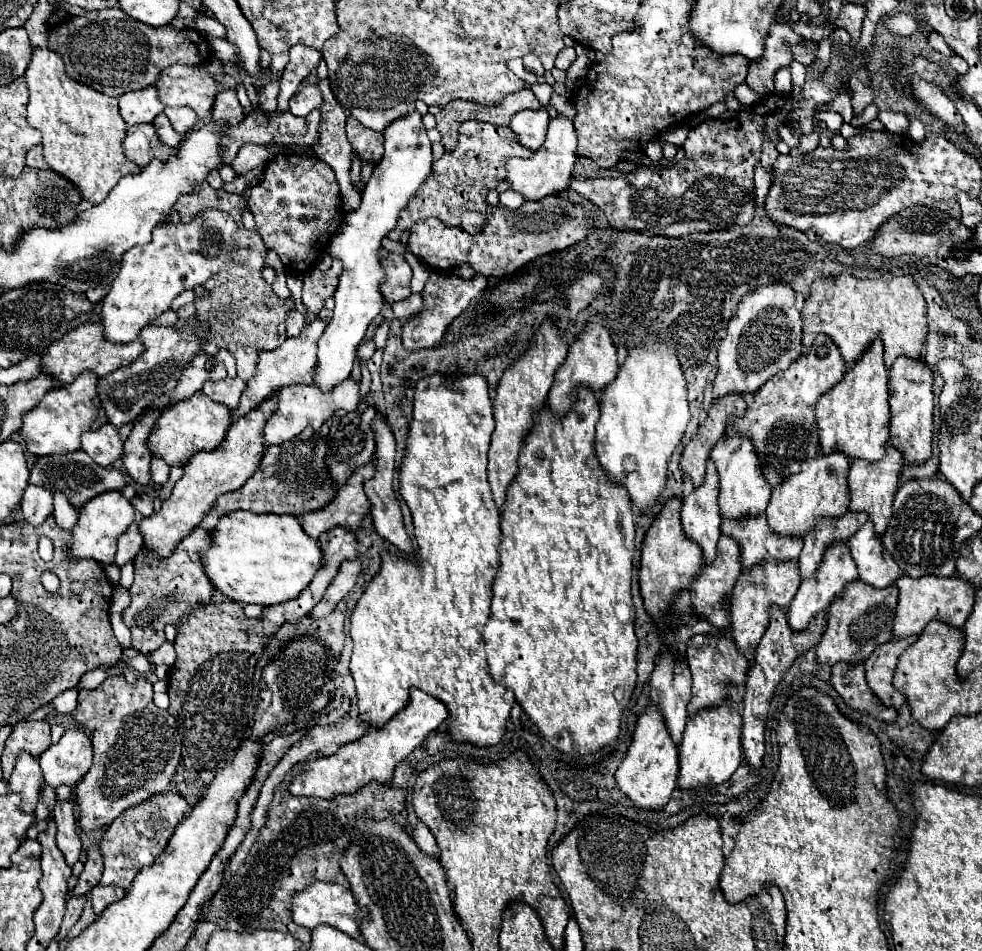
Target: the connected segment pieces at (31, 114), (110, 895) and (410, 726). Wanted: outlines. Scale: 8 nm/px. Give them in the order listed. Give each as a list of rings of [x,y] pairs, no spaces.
[[[47,48],[33,52],[25,80],[31,92],[27,122],[43,134],[43,158],[53,172],[67,178],[79,190],[81,198],[99,204],[121,176],[139,172],[139,166],[129,162],[121,148],[127,126],[121,122],[117,98],[73,82],[63,68],[61,56]]]
[[[95,886],[91,890],[91,902],[93,902],[95,914],[101,914],[109,904],[121,900],[123,896],[125,896],[125,890],[117,886]]]
[[[413,688],[409,694],[409,702],[407,702],[405,710],[397,712],[383,728],[371,728],[365,736],[341,746],[335,754],[307,762],[303,772],[293,776],[287,788],[293,796],[331,798],[331,796],[343,794],[343,792],[351,794],[357,788],[365,786],[369,780],[385,782],[393,776],[395,766],[401,760],[405,760],[425,740],[425,736],[429,732],[437,730],[437,726],[447,716],[449,716],[449,710],[441,700]]]

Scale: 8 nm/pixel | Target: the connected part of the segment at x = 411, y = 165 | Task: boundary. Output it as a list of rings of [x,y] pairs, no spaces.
[[[415,110],[397,122],[391,122],[385,132],[385,154],[381,162],[375,166],[359,210],[345,214],[343,224],[333,234],[329,243],[329,255],[341,258],[343,272],[339,276],[339,286],[335,290],[335,310],[329,320],[323,336],[317,346],[317,366],[313,370],[313,384],[321,392],[331,392],[337,384],[349,378],[355,362],[357,346],[361,344],[367,326],[383,308],[383,298],[379,294],[379,284],[385,278],[385,270],[381,270],[381,260],[377,256],[381,248],[381,238],[387,236],[389,230],[397,226],[397,216],[409,202],[409,198],[421,188],[425,178],[431,174],[433,156],[431,142],[427,138],[427,130],[423,125],[421,114]]]

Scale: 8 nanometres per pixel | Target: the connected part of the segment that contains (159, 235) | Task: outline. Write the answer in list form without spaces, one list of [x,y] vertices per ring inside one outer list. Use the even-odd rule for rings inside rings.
[[[207,210],[201,218],[195,218],[189,224],[161,224],[153,230],[151,242],[145,246],[135,246],[125,252],[121,258],[121,270],[111,284],[109,294],[103,298],[101,308],[101,324],[103,338],[117,344],[127,344],[137,340],[137,334],[151,320],[159,318],[165,310],[169,310],[171,300],[179,296],[183,290],[193,290],[205,284],[215,272],[219,272],[225,262],[233,256],[233,234],[237,224],[229,214],[221,214],[219,210]],[[213,234],[219,234],[223,240],[223,248],[215,248],[217,252],[209,252],[203,246],[205,240],[213,240]]]

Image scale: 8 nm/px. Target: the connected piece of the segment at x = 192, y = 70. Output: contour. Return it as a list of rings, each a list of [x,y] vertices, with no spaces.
[[[169,66],[161,72],[153,86],[159,90],[159,98],[165,106],[187,106],[193,108],[201,120],[209,120],[209,110],[213,108],[213,98],[217,96],[217,82],[201,66]]]

